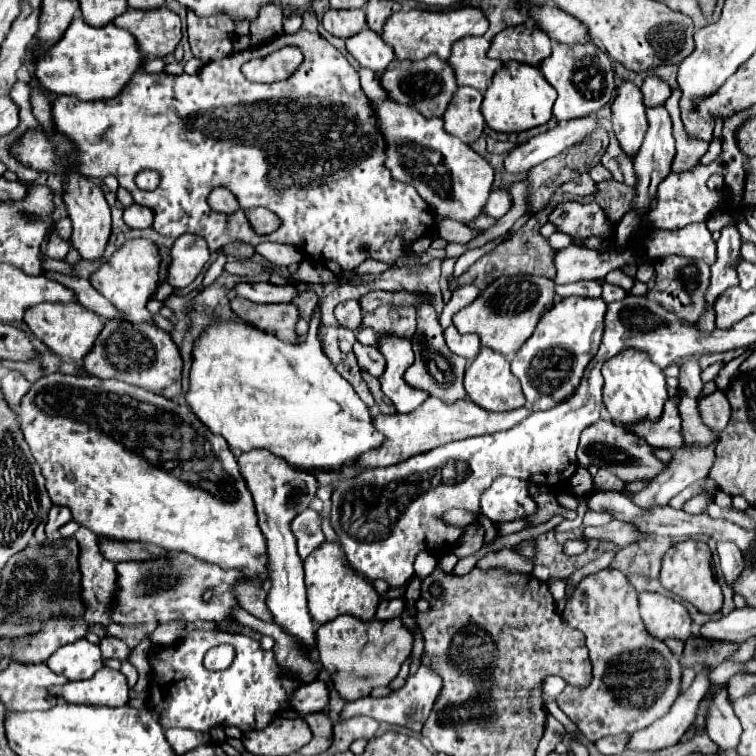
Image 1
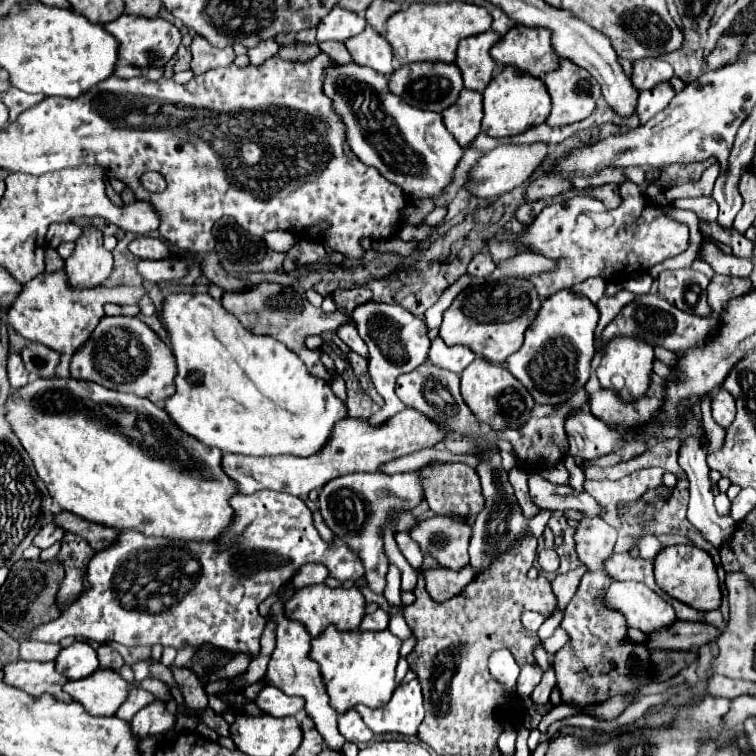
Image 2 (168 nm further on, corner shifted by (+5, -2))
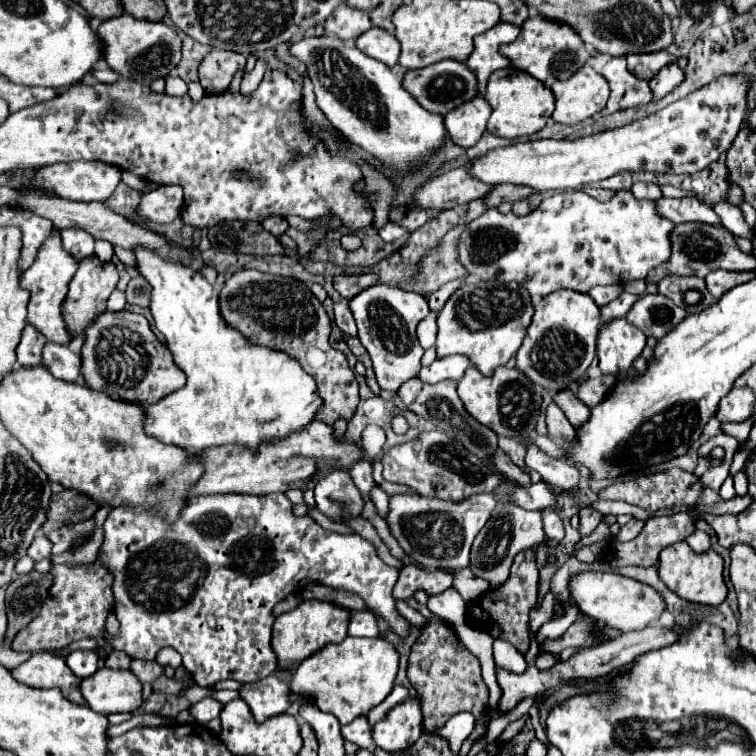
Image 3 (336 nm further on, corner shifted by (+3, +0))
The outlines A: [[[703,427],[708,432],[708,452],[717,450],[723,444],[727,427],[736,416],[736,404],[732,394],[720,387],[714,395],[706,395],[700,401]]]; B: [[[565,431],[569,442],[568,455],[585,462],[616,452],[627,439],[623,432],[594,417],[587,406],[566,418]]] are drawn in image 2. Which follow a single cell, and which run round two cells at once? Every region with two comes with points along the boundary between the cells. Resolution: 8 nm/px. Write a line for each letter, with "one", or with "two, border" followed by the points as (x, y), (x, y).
A: two, border (713, 396), (710, 401), (711, 418), (725, 429)
B: one

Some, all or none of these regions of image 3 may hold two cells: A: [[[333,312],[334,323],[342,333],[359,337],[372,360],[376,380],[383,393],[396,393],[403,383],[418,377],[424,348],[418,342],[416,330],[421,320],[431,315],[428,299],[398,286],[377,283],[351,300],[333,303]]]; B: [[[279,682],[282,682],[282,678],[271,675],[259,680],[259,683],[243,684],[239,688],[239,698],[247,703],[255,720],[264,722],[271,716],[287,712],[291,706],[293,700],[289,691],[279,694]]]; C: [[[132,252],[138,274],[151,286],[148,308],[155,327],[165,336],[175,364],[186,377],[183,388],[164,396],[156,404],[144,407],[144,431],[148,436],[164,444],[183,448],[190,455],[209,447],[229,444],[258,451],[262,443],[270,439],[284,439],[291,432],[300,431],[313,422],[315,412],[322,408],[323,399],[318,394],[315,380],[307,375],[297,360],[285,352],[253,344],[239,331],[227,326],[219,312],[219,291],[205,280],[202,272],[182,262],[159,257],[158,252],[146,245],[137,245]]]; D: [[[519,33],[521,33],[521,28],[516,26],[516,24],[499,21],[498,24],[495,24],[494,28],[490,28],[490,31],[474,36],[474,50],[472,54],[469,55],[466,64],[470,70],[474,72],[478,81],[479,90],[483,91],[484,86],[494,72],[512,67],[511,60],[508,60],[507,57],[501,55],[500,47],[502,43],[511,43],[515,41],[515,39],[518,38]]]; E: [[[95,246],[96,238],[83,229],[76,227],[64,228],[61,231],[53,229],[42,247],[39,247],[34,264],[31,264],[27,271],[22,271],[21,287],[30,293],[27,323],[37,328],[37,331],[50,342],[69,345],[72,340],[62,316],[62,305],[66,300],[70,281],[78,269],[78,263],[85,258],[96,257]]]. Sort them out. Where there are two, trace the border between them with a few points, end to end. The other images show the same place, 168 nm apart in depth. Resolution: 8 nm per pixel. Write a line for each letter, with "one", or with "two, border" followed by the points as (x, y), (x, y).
A: two, border (348, 301), (347, 305), (353, 316), (357, 335)
B: one
C: one
D: one
E: two, border (60, 231), (62, 247), (78, 262)

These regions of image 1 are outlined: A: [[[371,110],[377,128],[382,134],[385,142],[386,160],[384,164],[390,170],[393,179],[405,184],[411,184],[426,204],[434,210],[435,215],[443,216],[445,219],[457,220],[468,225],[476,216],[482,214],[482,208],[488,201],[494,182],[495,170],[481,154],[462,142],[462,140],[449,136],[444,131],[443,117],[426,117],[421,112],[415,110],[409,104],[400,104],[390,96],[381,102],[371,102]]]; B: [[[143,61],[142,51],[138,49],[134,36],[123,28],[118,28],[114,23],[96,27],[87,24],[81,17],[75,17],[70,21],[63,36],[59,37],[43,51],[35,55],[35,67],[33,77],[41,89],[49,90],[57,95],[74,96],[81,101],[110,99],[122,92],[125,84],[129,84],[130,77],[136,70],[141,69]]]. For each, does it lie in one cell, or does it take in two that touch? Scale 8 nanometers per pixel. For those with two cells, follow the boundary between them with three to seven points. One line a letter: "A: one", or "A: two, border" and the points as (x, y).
A: one
B: one

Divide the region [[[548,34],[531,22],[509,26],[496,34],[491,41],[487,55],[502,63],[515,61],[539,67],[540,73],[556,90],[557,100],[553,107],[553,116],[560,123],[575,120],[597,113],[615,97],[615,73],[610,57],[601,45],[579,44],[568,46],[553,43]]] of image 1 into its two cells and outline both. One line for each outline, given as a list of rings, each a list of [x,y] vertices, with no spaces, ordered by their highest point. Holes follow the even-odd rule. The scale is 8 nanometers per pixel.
[[[531,22],[509,26],[496,34],[487,55],[502,63],[515,61],[541,67],[553,52],[548,34]]]
[[[553,43],[553,52],[539,67],[540,73],[556,90],[557,100],[553,107],[553,116],[560,123],[575,120],[597,113],[615,97],[615,73],[610,57],[601,45],[579,44],[568,46]]]

